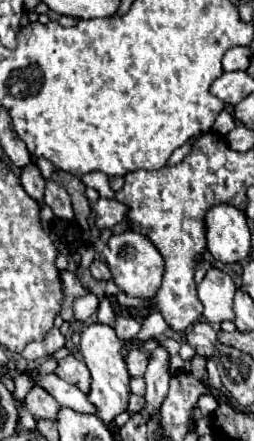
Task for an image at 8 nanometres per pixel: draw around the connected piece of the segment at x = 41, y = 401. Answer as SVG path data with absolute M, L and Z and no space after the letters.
M34 386L34 388L28 392L24 404L26 404L28 412L30 412L36 420L38 420L38 418L50 418L50 420L54 420L54 418L56 418L56 412L58 412L58 406L60 406L60 404L58 404L46 390L42 390L40 386Z

